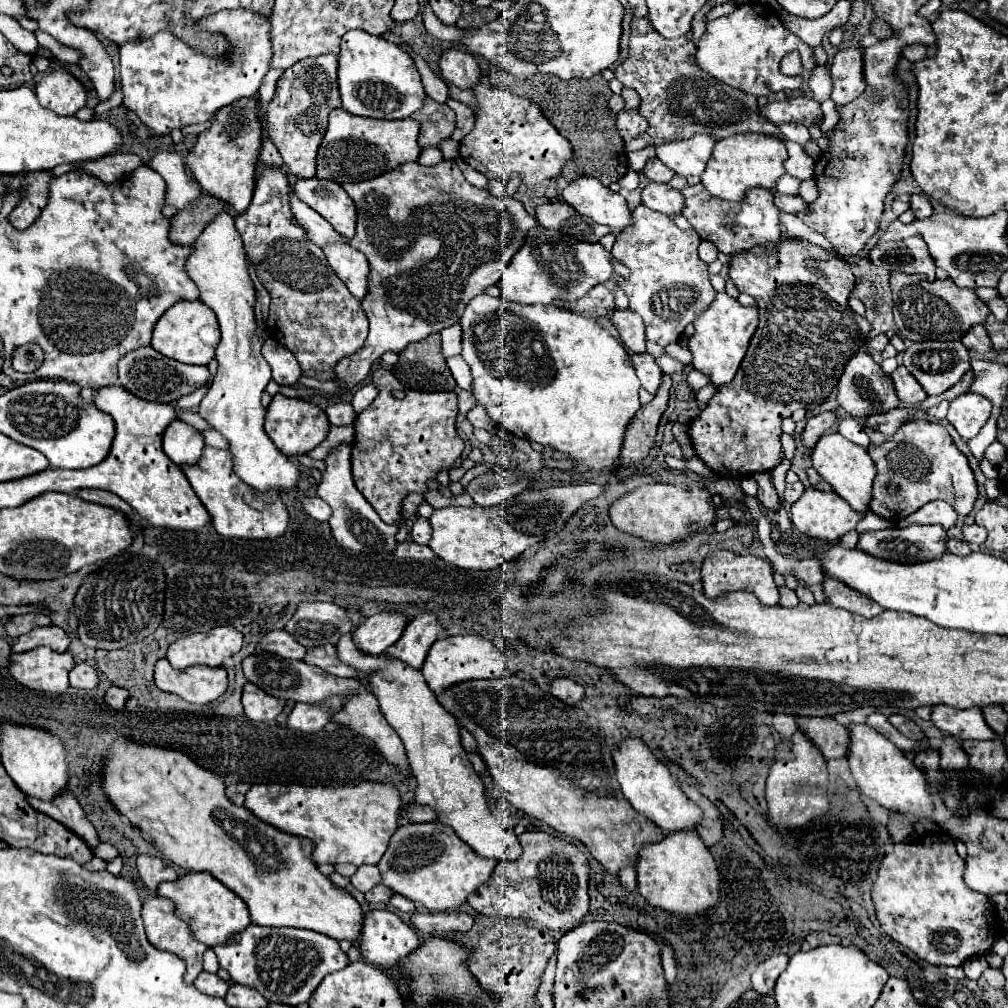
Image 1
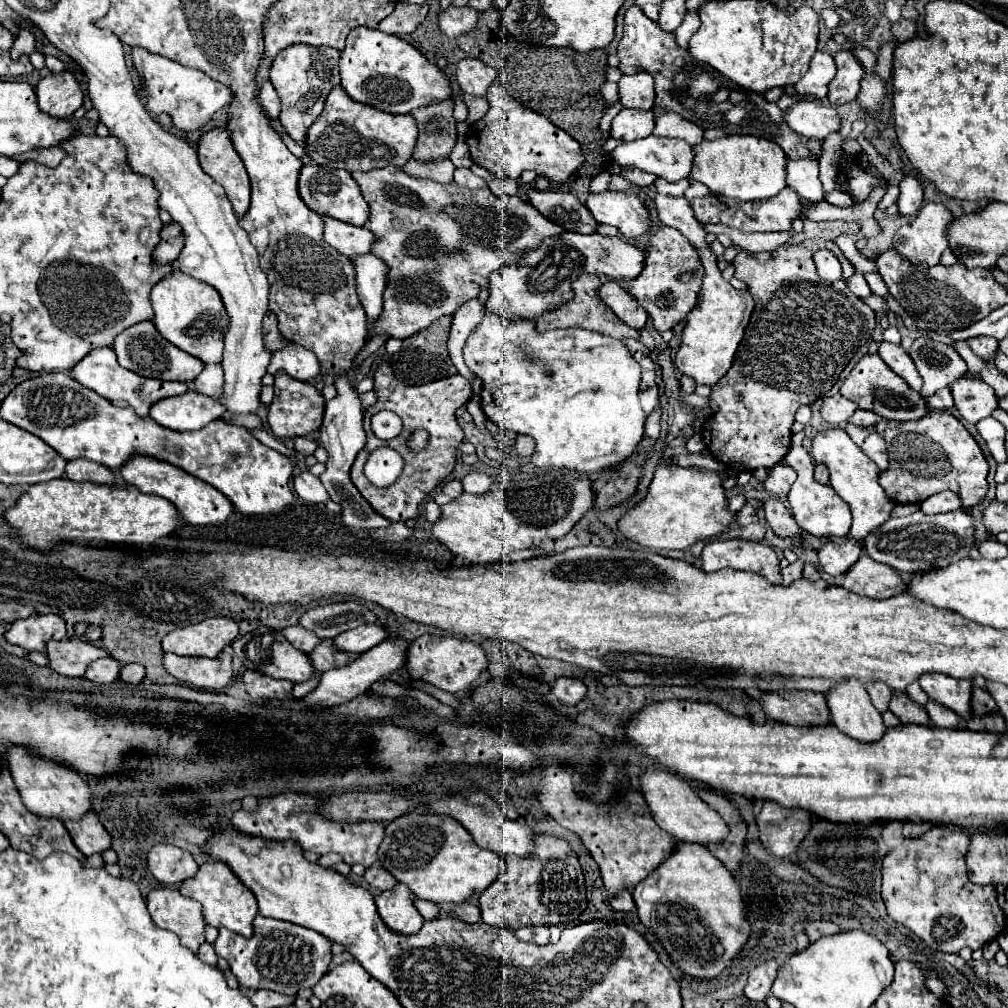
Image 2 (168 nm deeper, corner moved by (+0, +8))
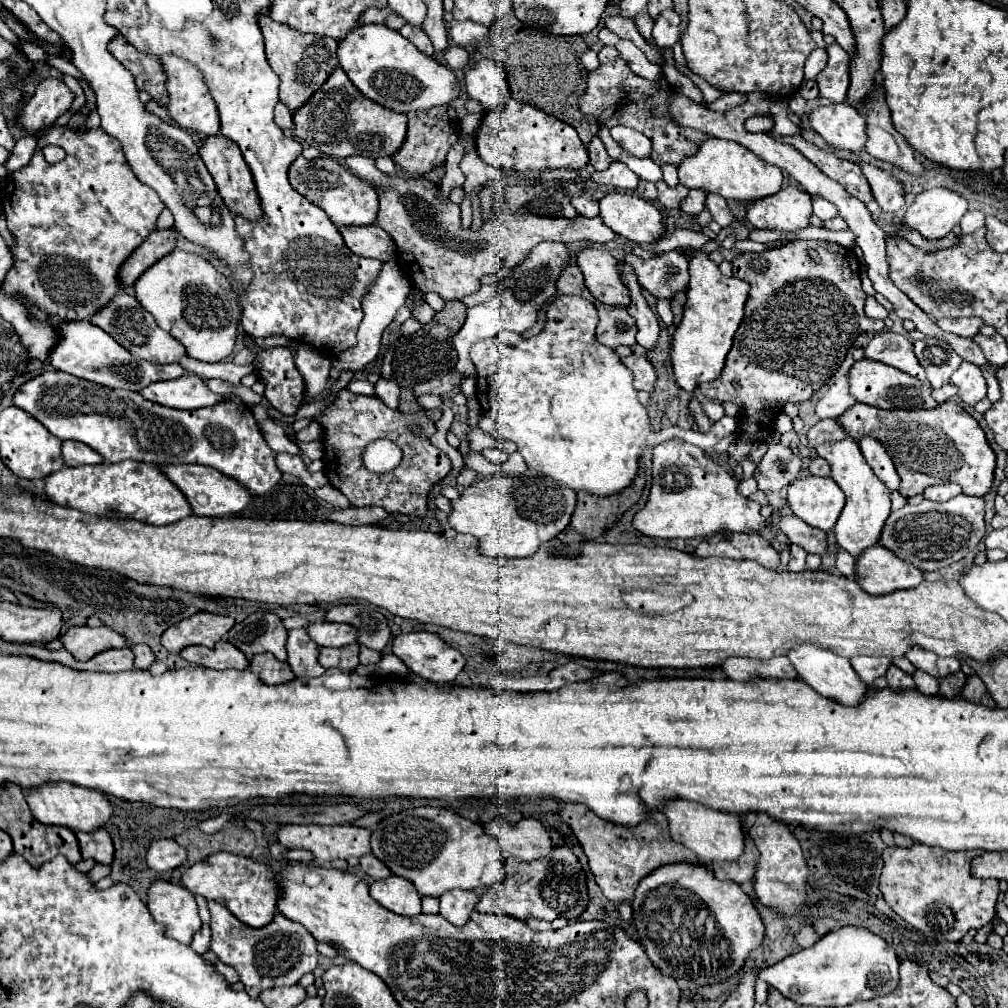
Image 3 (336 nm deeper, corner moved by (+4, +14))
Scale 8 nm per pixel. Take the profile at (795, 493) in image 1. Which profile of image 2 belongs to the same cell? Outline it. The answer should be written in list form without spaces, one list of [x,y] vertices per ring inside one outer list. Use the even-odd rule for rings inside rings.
[[[774,466],[772,476],[764,482],[764,488],[774,498],[784,498],[790,492],[792,482],[796,480],[796,472],[790,466]]]

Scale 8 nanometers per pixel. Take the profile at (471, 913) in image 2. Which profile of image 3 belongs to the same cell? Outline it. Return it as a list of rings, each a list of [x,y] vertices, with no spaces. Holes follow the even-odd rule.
[[[450,890],[440,898],[440,914],[454,926],[464,926],[478,902],[478,894],[472,890]]]

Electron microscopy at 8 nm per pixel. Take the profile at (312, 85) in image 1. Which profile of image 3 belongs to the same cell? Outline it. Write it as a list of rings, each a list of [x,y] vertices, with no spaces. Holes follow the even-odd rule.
[[[264,12],[258,14],[258,24],[260,24],[260,30],[264,34],[268,64],[272,66],[272,70],[280,78],[280,100],[294,112],[322,86],[322,82],[338,66],[338,58],[336,58],[338,42],[334,38],[328,38],[328,36],[302,34],[286,24],[274,22]]]

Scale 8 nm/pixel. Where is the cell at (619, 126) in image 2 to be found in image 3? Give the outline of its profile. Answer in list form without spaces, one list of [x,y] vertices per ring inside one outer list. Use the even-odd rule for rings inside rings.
[[[614,126],[610,130],[610,134],[630,156],[636,156],[636,158],[650,156],[650,140],[642,132],[626,128],[626,126]]]

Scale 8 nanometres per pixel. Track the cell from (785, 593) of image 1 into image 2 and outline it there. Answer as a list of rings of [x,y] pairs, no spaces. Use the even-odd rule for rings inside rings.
[[[796,560],[794,564],[782,568],[782,578],[784,578],[782,586],[790,586],[794,580],[798,580],[802,576],[802,566],[804,566],[804,562],[802,560]]]

